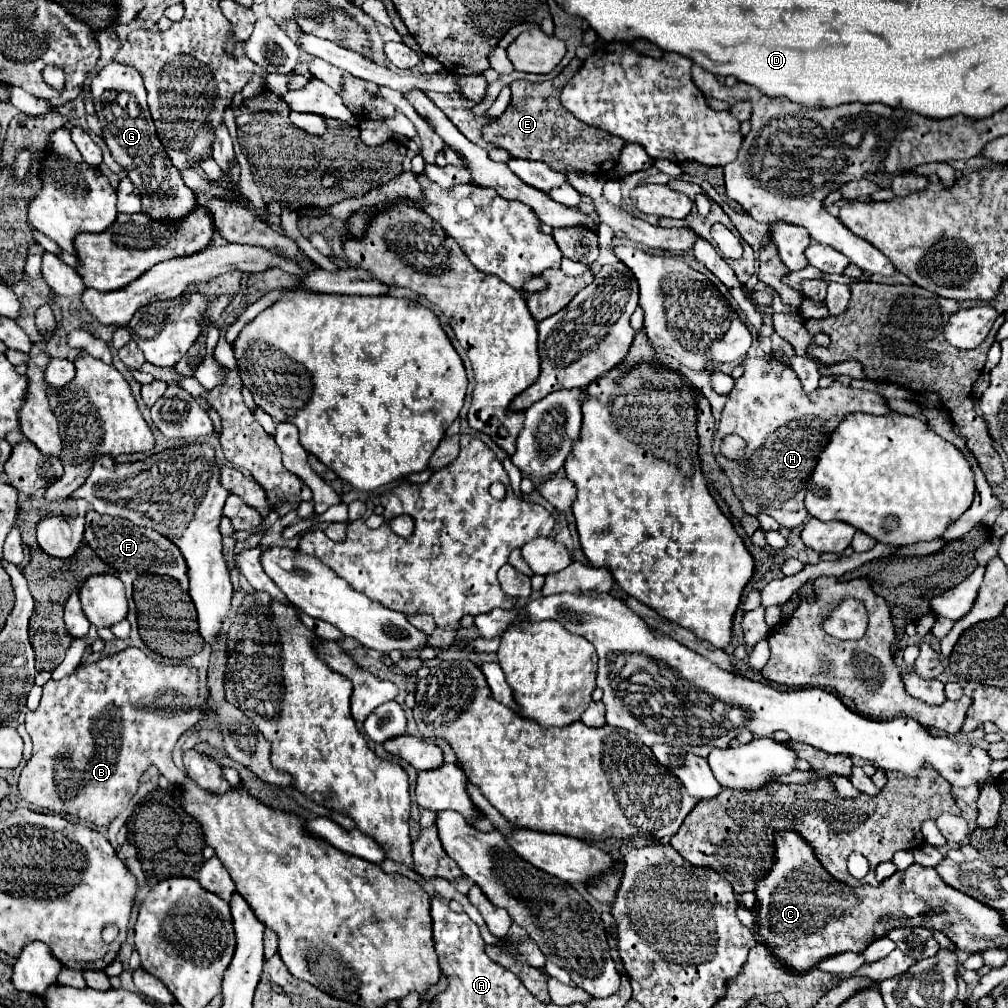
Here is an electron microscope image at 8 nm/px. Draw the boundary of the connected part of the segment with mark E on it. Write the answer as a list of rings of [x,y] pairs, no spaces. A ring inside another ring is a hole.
[[[565,71],[555,79],[543,83],[513,81],[511,83],[513,97],[509,101],[507,111],[499,115],[493,123],[483,127],[483,139],[487,143],[493,143],[495,147],[507,149],[509,153],[513,153],[513,157],[539,159],[557,171],[575,169],[575,171],[597,173],[597,175],[609,173],[617,165],[625,141],[597,127],[585,125],[573,113],[563,109],[559,101],[561,87],[565,85],[563,77]]]

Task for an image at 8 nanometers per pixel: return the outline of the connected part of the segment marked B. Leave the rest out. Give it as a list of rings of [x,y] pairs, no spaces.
[[[127,647],[119,653],[99,659],[91,665],[79,665],[75,673],[61,681],[49,679],[43,685],[43,697],[35,711],[25,717],[27,733],[33,741],[33,755],[21,769],[21,797],[37,811],[71,815],[73,819],[109,825],[115,821],[133,795],[137,793],[139,777],[155,763],[161,763],[161,773],[173,785],[181,785],[185,775],[169,765],[169,753],[177,739],[197,725],[197,671],[189,665],[163,665],[147,657],[141,649]]]

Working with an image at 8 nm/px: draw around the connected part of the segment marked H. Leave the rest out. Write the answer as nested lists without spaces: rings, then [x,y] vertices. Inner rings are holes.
[[[747,357],[741,365],[745,371],[735,381],[735,389],[729,393],[729,401],[721,413],[719,429],[713,437],[713,455],[723,473],[731,479],[733,493],[749,515],[767,513],[787,529],[801,527],[809,515],[803,505],[805,489],[831,433],[853,413],[885,415],[893,411],[879,393],[851,389],[839,381],[833,381],[827,389],[819,387],[805,395],[793,369],[779,361]],[[727,435],[739,435],[745,439],[747,449],[741,461],[725,459],[719,453],[721,437]]]

